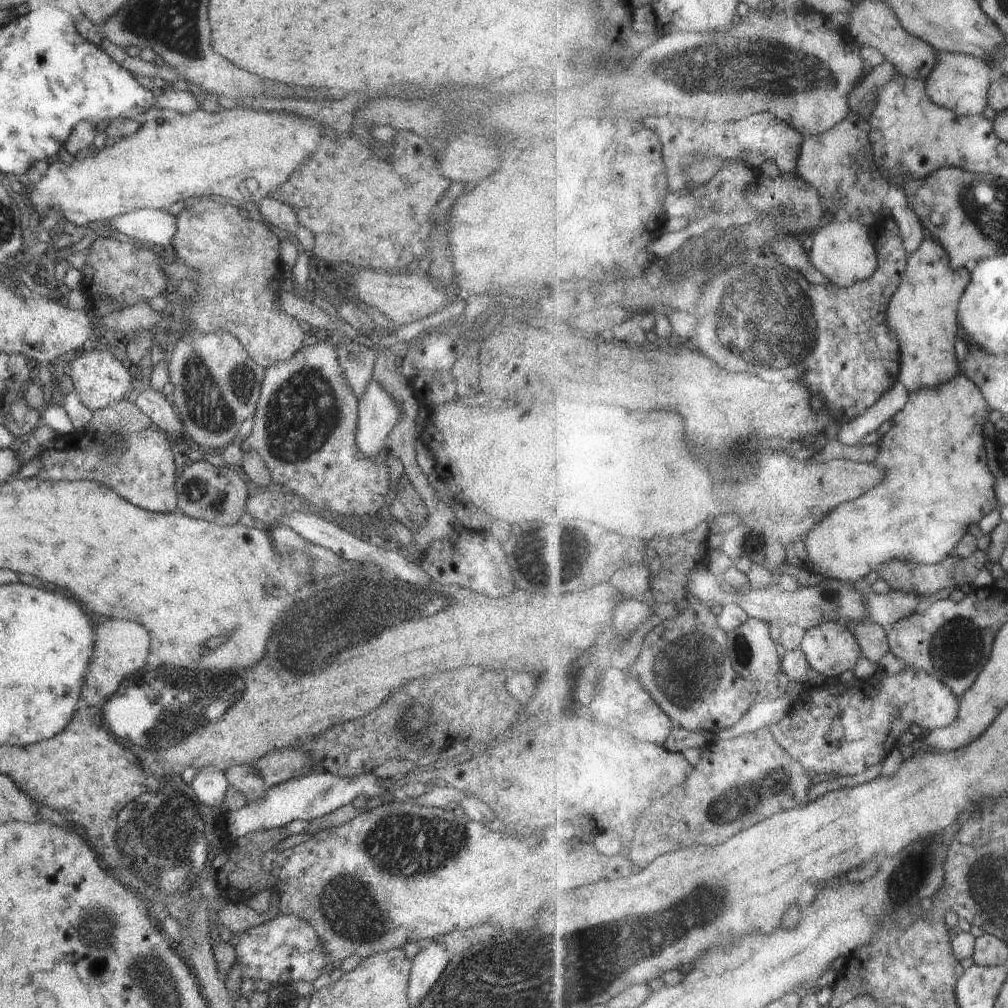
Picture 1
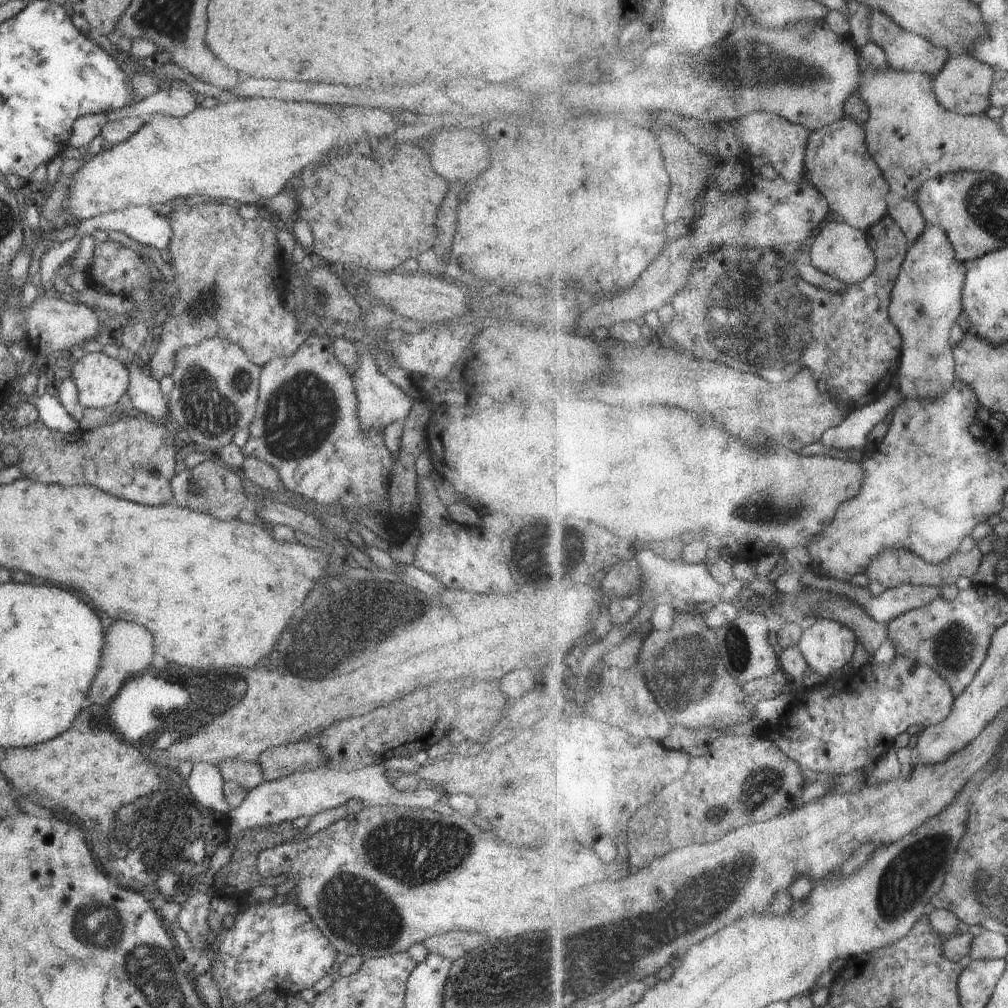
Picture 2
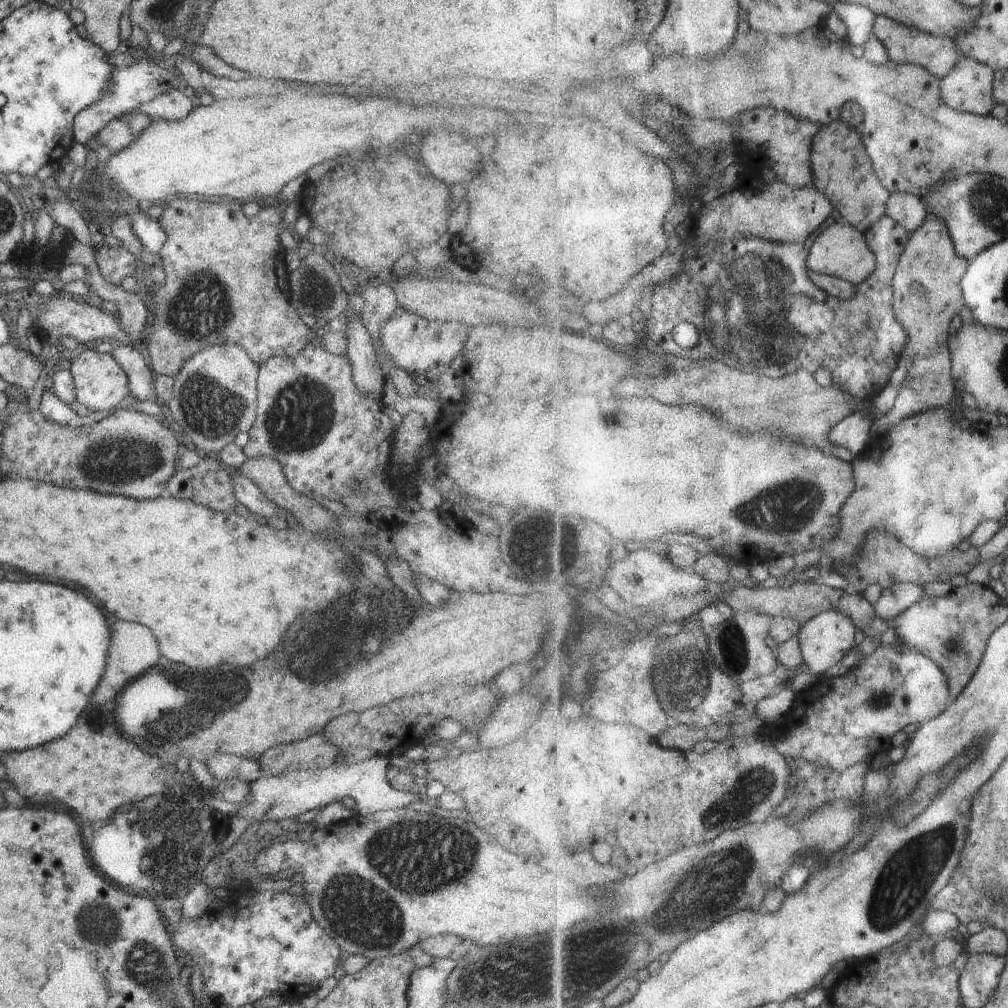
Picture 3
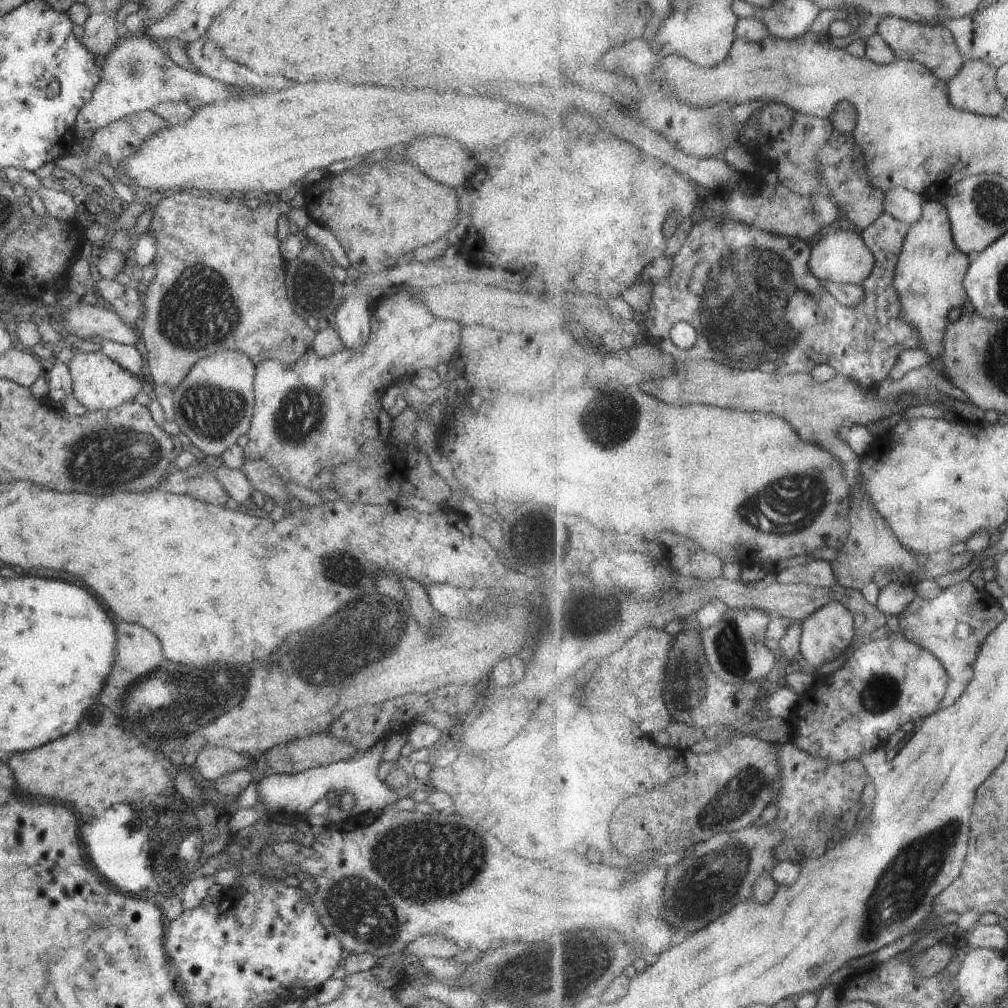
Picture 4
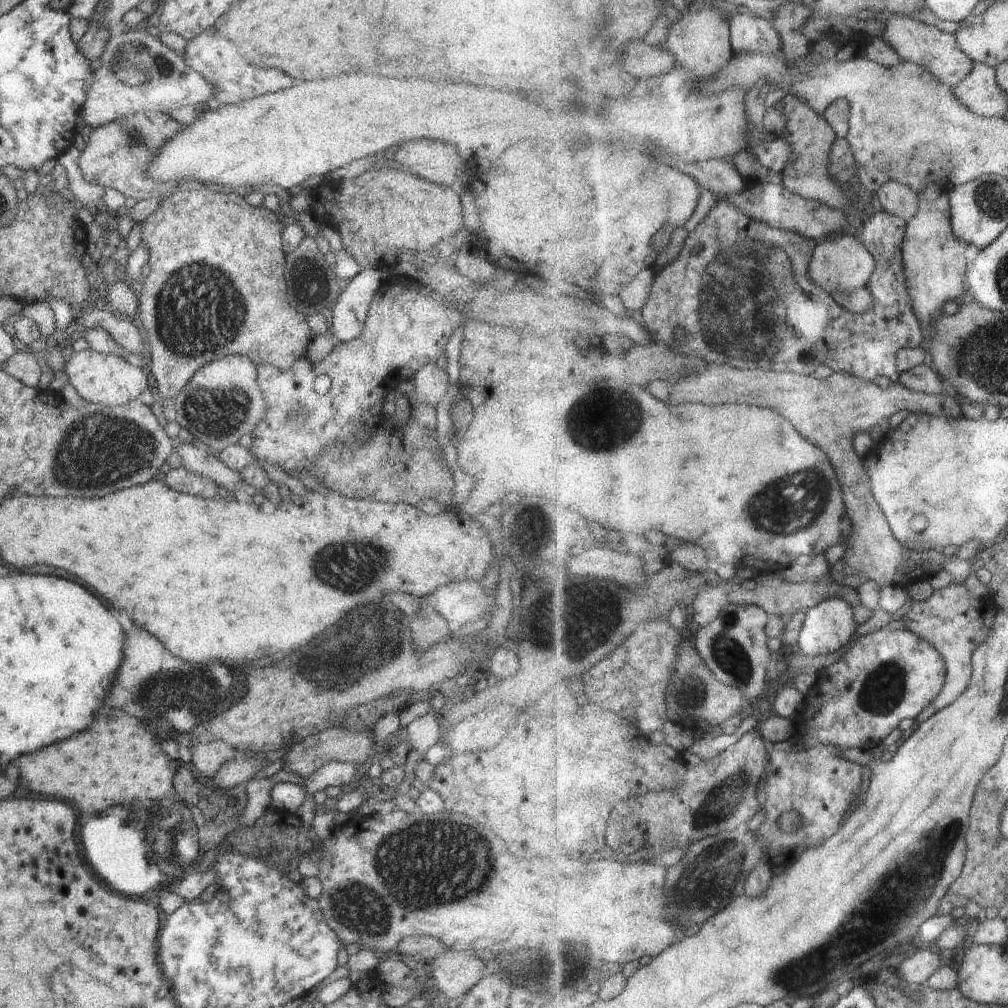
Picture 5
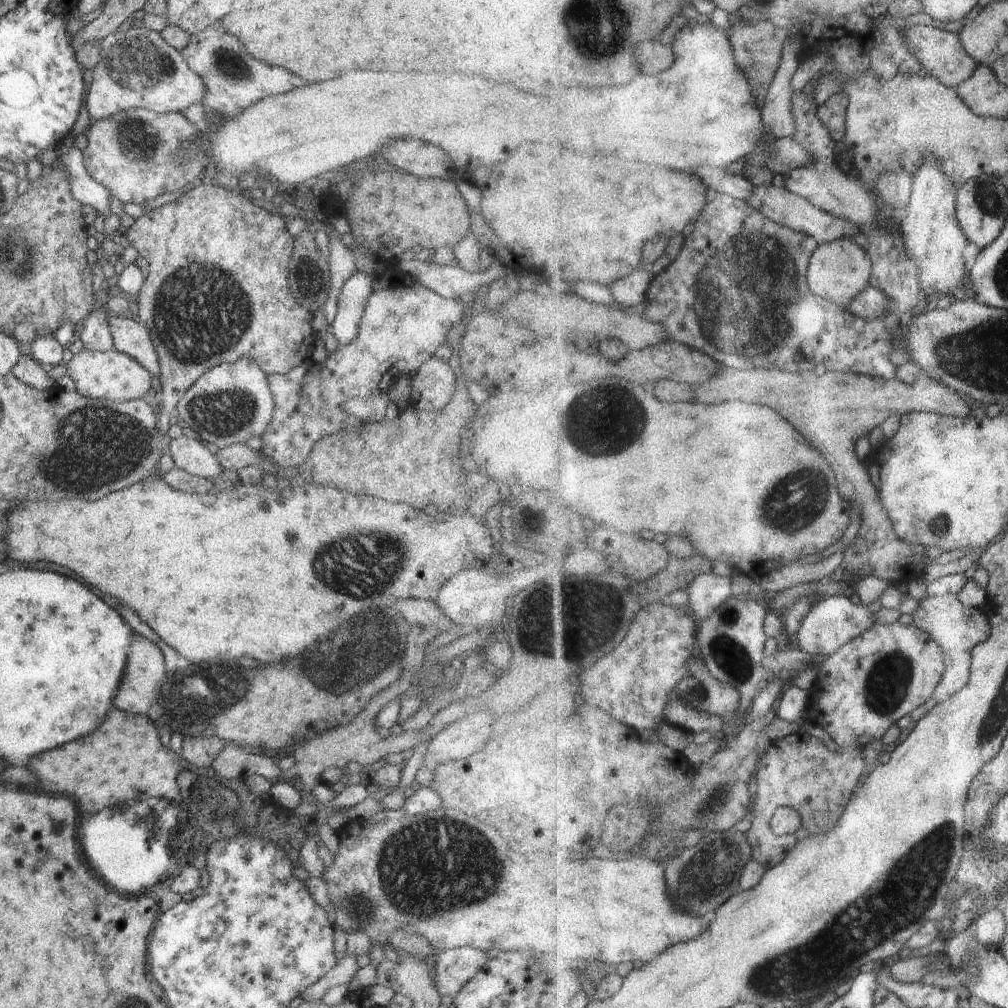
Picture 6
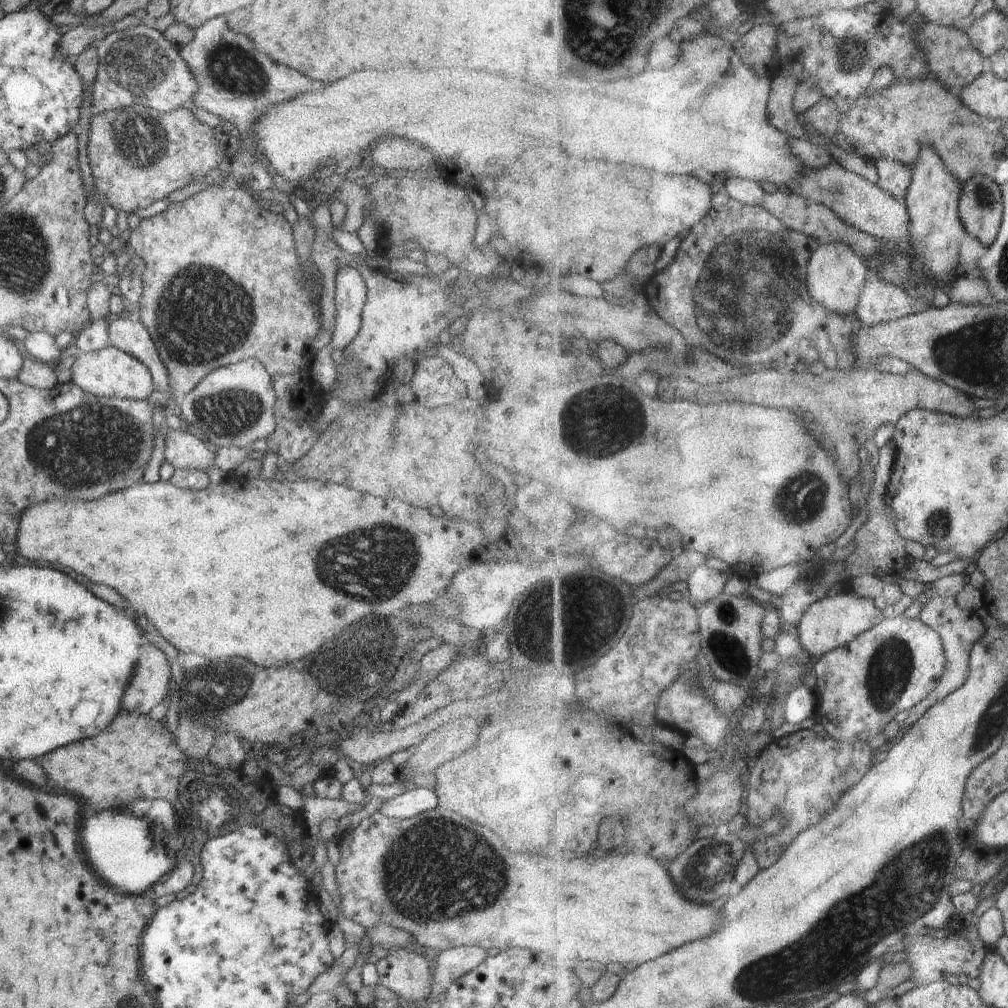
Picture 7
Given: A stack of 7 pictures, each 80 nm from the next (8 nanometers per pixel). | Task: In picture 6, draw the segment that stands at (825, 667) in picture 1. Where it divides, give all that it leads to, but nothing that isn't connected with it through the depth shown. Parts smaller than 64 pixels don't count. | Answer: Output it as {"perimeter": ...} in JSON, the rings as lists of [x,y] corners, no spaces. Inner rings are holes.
{"perimeter":[[[834,595],[814,604],[809,616],[802,623],[798,634],[799,644],[805,652],[812,656],[828,656],[836,654],[844,645],[861,637],[876,623],[876,616],[868,607],[849,596]]]}

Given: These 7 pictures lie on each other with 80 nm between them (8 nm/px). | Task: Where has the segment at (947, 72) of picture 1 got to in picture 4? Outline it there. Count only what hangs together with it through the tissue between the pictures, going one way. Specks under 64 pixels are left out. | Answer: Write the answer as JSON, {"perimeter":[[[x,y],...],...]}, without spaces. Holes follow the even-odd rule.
{"perimeter":[[[966,60],[961,72],[949,82],[951,101],[973,113],[1000,117],[1007,97],[999,89],[997,72],[990,63]]]}

